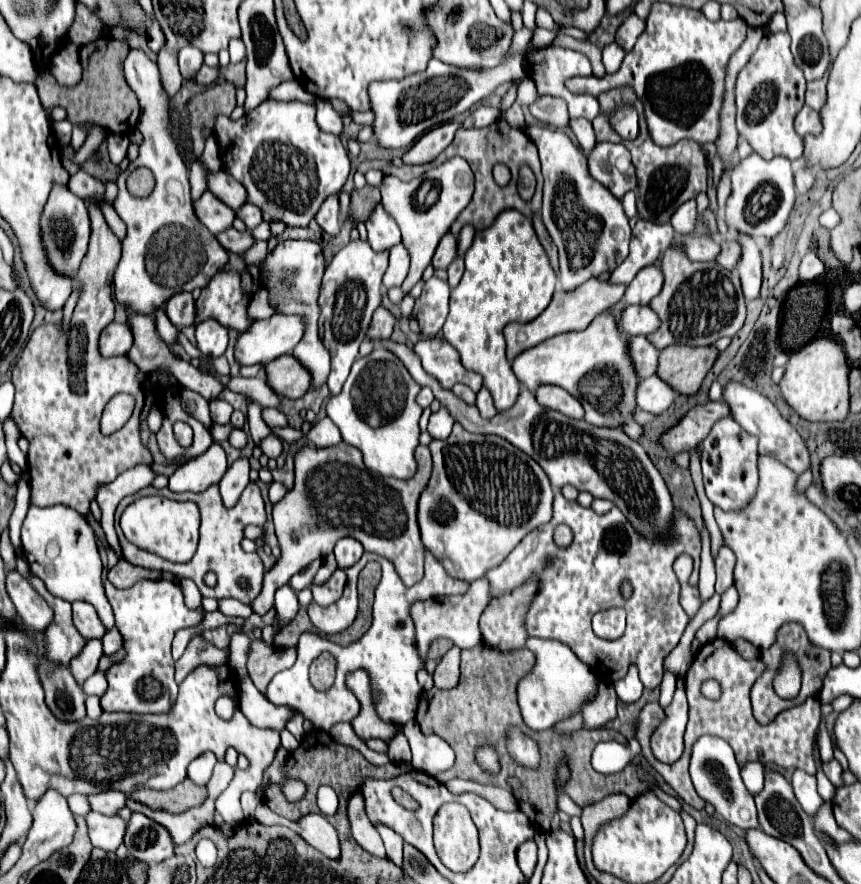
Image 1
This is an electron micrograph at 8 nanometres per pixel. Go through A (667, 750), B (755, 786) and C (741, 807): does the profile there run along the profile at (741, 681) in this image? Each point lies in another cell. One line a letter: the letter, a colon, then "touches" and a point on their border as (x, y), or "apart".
A: touches (683, 736)
B: touches (752, 761)
C: touches (690, 755)

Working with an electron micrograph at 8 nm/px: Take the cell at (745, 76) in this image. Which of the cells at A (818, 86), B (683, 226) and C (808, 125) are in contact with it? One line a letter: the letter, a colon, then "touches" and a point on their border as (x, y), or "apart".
A: touches (805, 92)
B: apart
C: touches (793, 123)

